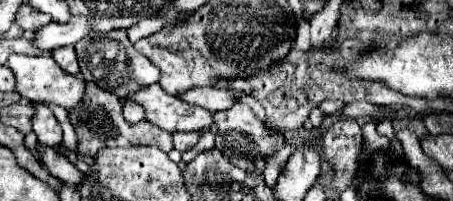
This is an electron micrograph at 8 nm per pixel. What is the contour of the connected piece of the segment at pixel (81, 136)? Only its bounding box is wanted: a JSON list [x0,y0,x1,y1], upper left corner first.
[69,82,173,158]

